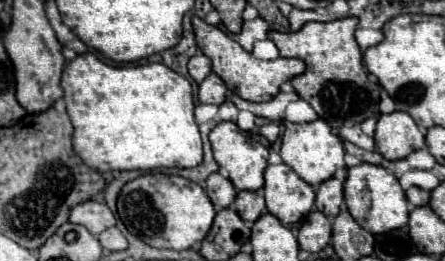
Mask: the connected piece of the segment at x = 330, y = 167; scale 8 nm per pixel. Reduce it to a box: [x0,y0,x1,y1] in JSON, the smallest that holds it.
[280,119,344,185]

